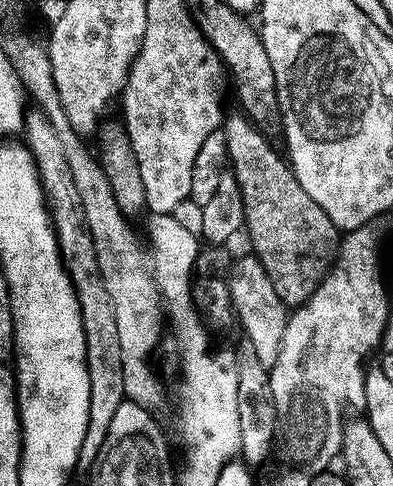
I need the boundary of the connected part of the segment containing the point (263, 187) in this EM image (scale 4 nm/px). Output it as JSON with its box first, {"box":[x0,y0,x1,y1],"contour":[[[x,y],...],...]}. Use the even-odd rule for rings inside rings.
{"box":[222,113,342,308],"contour":[[[235,113],[223,119],[222,129],[230,172],[241,189],[243,229],[252,241],[251,253],[266,268],[270,284],[274,284],[274,292],[278,292],[285,306],[295,308],[307,302],[337,261],[342,234],[334,220],[310,200],[306,188],[298,184],[285,155],[281,151],[279,154],[243,113]]]}

